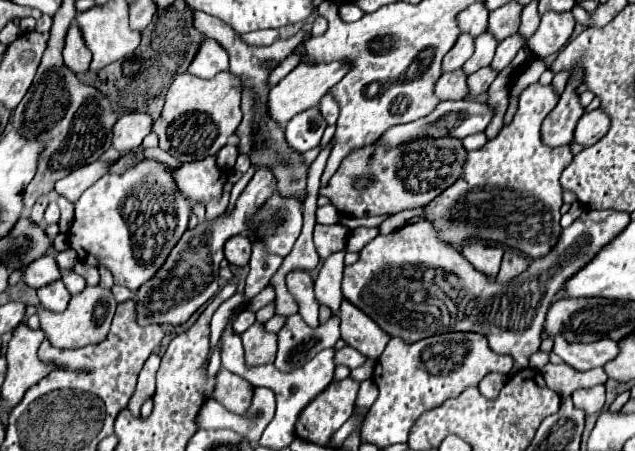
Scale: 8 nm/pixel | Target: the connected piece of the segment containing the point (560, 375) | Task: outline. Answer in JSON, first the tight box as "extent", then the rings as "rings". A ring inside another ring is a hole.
{"extent":[542,363,608,397],"rings":[[[548,363],[542,369],[542,375],[544,375],[548,387],[561,397],[571,396],[572,391],[576,391],[580,387],[594,387],[594,385],[606,383],[606,379],[608,379],[602,367],[596,367],[590,371],[576,371],[576,369],[568,367],[566,363],[560,363],[560,365]]]}

